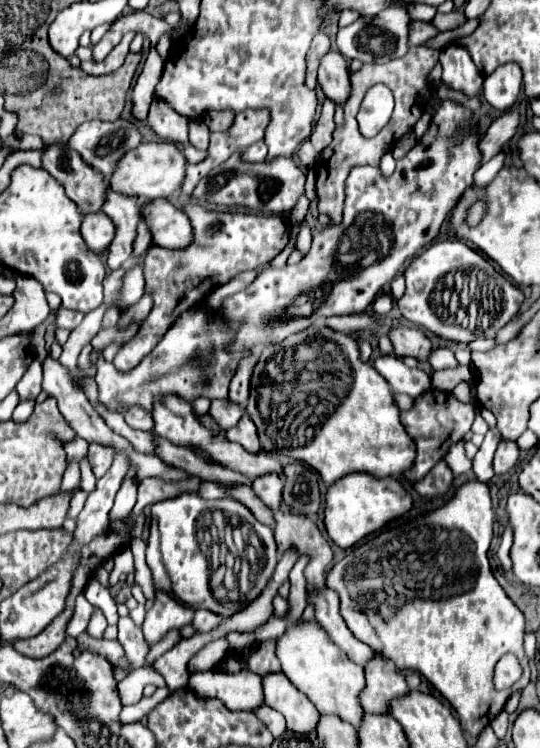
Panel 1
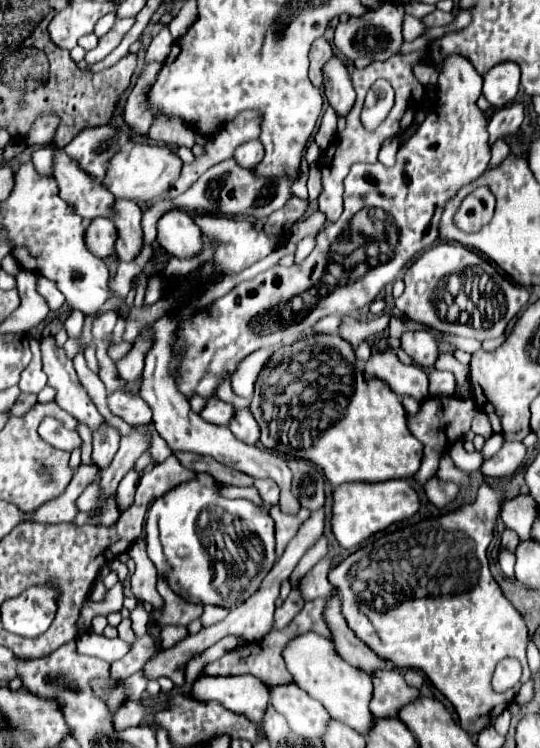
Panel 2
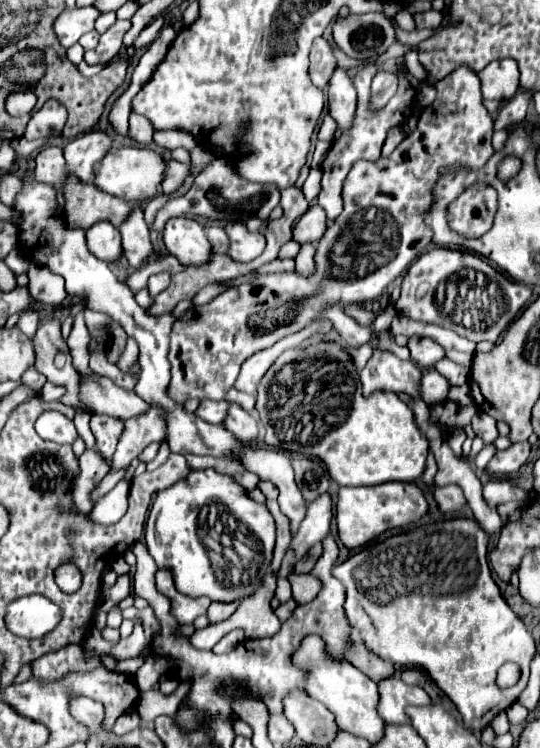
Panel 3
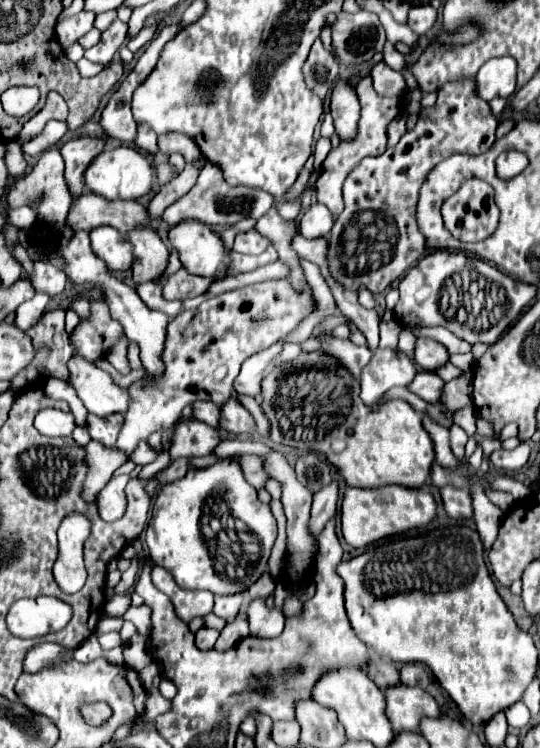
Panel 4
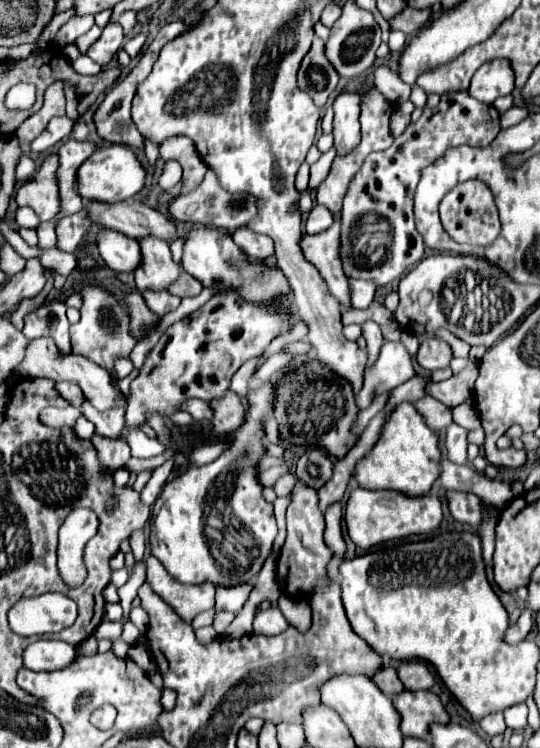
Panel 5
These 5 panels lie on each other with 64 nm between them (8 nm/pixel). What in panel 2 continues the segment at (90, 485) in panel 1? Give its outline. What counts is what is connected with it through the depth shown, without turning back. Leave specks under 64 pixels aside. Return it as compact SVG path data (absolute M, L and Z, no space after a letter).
M76 428L78 430L78 434L82 436L82 440L84 440L84 446L81 448L81 462L83 464L91 463L91 454L92 454L92 436L90 436L90 432L86 430L86 428Z

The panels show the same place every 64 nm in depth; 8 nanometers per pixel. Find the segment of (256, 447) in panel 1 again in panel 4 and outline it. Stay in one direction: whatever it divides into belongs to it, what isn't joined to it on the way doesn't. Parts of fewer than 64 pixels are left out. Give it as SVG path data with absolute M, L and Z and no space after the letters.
M230 398L222 406L222 418L220 418L222 430L232 432L232 434L248 434L250 430L254 430L254 426L256 426L254 418L236 398Z

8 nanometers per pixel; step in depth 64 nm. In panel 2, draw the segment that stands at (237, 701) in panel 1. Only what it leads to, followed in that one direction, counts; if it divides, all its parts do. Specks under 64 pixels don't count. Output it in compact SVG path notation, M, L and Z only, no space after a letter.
M252 674L244 676L198 676L192 684L196 700L220 700L230 712L262 722L270 694L268 686Z

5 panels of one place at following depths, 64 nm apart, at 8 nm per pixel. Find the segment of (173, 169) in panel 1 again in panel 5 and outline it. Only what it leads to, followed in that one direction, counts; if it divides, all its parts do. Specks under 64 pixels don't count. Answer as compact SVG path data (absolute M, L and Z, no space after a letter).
M112 144L106 148L98 148L78 172L78 192L84 200L100 200L100 202L122 202L136 196L146 186L146 170L140 164L138 156L130 146Z

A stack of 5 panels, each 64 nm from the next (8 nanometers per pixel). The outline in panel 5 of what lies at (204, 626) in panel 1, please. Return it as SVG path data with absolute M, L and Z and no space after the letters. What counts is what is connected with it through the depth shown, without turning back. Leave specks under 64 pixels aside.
M240 586L240 588L216 588L216 612L238 612L242 610L244 602L248 600L252 586Z

